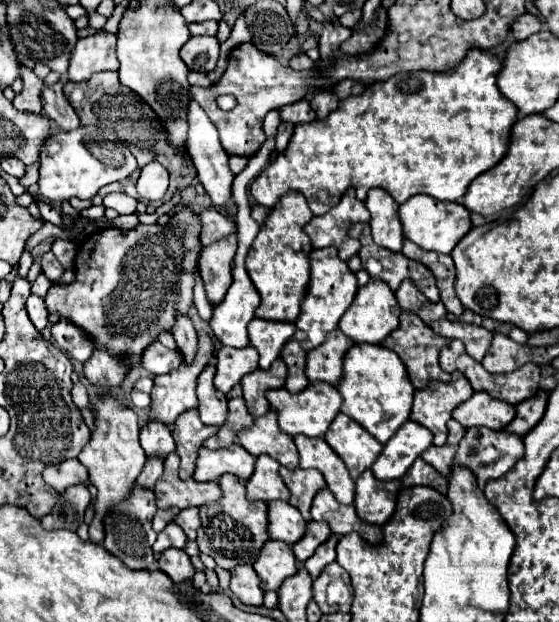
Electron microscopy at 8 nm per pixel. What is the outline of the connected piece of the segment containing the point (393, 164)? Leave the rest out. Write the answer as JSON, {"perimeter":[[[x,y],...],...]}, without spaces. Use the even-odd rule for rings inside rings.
{"perimeter":[[[472,49],[452,71],[398,73],[384,83],[368,85],[362,95],[340,101],[328,119],[298,123],[288,149],[254,179],[254,199],[264,207],[272,207],[284,193],[300,191],[308,199],[314,215],[328,213],[348,187],[356,189],[360,201],[366,199],[372,187],[386,189],[396,203],[404,203],[418,193],[440,201],[458,201],[480,173],[492,169],[506,155],[510,145],[510,131],[518,119],[518,109],[496,87],[500,71],[502,61],[496,55]]]}

